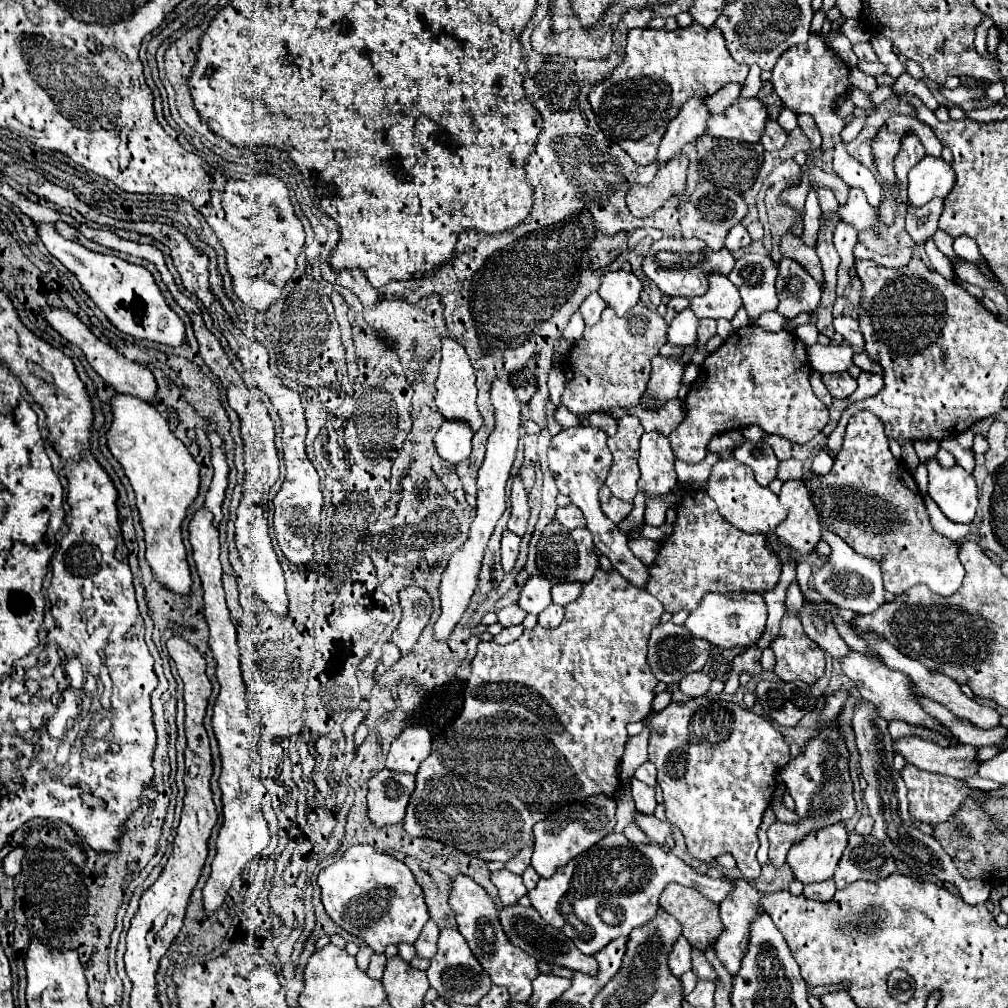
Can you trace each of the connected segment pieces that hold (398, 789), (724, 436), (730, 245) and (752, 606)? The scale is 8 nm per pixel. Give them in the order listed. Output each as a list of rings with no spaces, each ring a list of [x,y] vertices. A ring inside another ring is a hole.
[[[389,769],[379,771],[369,779],[369,817],[377,827],[401,823],[409,797],[415,791],[415,775],[393,773]]]
[[[737,431],[737,433],[721,433],[721,437],[717,437],[717,441],[713,441],[713,445],[709,445],[709,451],[719,453],[721,459],[727,459],[727,457],[731,457],[733,449],[737,445],[741,445],[741,441],[745,441],[741,431]]]
[[[735,225],[735,227],[729,231],[727,239],[725,239],[725,247],[727,247],[731,253],[733,253],[733,251],[739,251],[739,249],[745,249],[749,243],[751,243],[751,237],[749,237],[749,233],[747,233],[747,229],[745,229],[743,225]]]
[[[707,593],[701,605],[687,617],[685,627],[695,637],[707,639],[709,643],[723,647],[723,649],[755,645],[767,625],[767,603],[763,595],[757,595],[757,593],[733,593],[733,595],[735,597]]]

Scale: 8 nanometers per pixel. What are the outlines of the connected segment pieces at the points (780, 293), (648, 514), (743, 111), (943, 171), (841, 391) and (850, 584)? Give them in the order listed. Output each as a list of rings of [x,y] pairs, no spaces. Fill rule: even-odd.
[[[783,257],[777,275],[777,311],[785,319],[793,319],[799,313],[811,313],[817,309],[821,299],[821,289],[817,289],[813,277],[797,265],[797,261]]]
[[[665,497],[665,501],[649,501],[645,507],[645,523],[663,525],[667,509],[669,509],[669,497]]]
[[[739,97],[723,113],[711,115],[707,133],[719,139],[757,143],[765,133],[767,121],[769,121],[769,113],[757,97],[751,99]]]
[[[925,155],[909,171],[909,203],[921,207],[935,197],[945,197],[955,185],[953,165],[941,157]]]
[[[847,371],[845,373],[829,373],[823,377],[823,381],[835,399],[847,399],[857,389],[857,381]]]
[[[825,531],[823,539],[829,543],[831,547],[831,555],[827,559],[827,563],[817,569],[813,583],[815,583],[815,591],[819,591],[819,595],[827,601],[831,601],[833,605],[841,607],[841,609],[851,609],[859,615],[867,615],[877,611],[883,603],[885,603],[885,589],[883,589],[883,581],[881,581],[881,569],[875,561],[861,557],[859,553],[855,553],[845,541],[841,541],[835,533]]]

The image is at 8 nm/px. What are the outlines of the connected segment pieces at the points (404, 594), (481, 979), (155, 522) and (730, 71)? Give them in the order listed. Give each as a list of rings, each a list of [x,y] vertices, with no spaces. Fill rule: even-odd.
[[[407,587],[399,593],[399,603],[403,609],[403,619],[397,627],[397,631],[391,637],[391,643],[395,643],[403,655],[413,651],[413,645],[417,643],[423,627],[427,625],[431,613],[433,613],[433,603],[431,597],[425,589],[419,587]]]
[[[443,929],[441,931],[439,943],[437,943],[437,953],[431,959],[431,965],[427,969],[427,979],[439,997],[449,999],[453,1003],[461,1003],[461,1005],[477,1005],[493,987],[489,973],[475,959],[467,941],[463,939],[463,935],[457,929]]]
[[[115,395],[111,399],[111,409],[115,419],[107,431],[107,445],[111,455],[121,463],[135,491],[137,509],[145,531],[145,557],[153,575],[167,591],[189,595],[191,573],[181,539],[181,521],[199,495],[199,465],[189,455],[187,447],[169,431],[167,421],[151,403],[129,395]]]
[[[693,23],[675,31],[633,29],[627,35],[623,63],[609,79],[593,87],[589,103],[605,137],[617,143],[637,165],[649,165],[657,157],[669,121],[677,117],[689,97],[707,99],[725,83],[745,83],[747,73],[749,67],[735,63],[729,55],[717,27],[705,29]]]

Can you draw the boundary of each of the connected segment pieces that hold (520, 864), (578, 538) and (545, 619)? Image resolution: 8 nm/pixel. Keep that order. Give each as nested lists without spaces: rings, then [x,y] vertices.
[[[525,847],[519,855],[515,855],[511,861],[507,861],[505,863],[505,869],[509,869],[511,873],[517,873],[517,875],[521,875],[525,869],[527,869],[527,865],[531,863],[531,847]]]
[[[551,521],[539,539],[537,545],[537,569],[553,585],[563,581],[589,581],[599,567],[599,557],[595,555],[595,543],[589,529],[565,529],[559,521]]]
[[[549,605],[541,615],[539,615],[539,625],[541,627],[557,627],[559,623],[563,621],[563,607],[559,607],[559,605]]]

